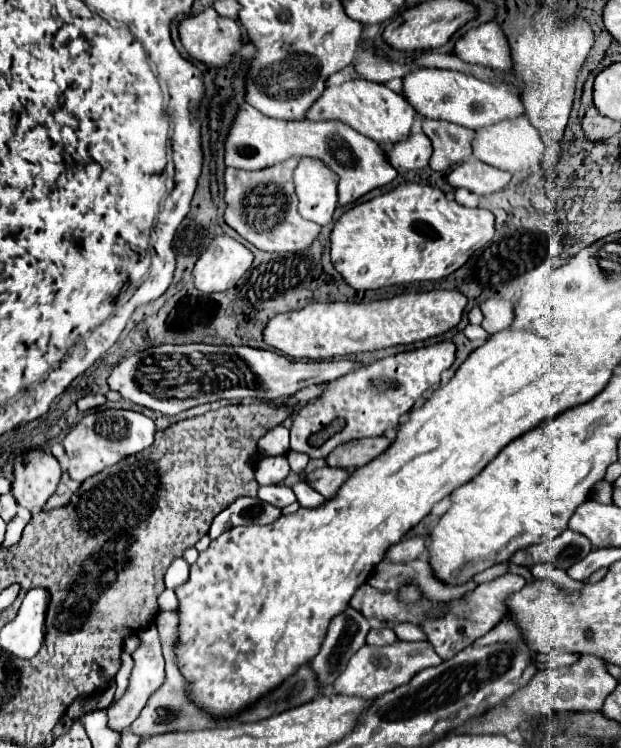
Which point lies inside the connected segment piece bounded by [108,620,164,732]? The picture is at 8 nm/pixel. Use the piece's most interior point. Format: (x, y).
(147, 675)

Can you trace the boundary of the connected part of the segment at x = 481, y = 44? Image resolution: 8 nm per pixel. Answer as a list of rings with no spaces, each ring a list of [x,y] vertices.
[[[486,22],[468,30],[454,46],[454,52],[470,64],[482,64],[496,70],[510,70],[512,58],[504,32],[496,22]]]

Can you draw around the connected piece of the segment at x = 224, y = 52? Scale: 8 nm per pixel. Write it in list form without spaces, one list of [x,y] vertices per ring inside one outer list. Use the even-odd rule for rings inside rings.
[[[212,6],[204,8],[200,14],[190,14],[190,16],[182,18],[180,24],[178,24],[178,34],[180,34],[180,42],[186,48],[186,52],[194,60],[200,60],[200,62],[210,64],[210,66],[228,64],[230,58],[234,56],[234,52],[246,44],[242,40],[238,24],[234,20],[230,20],[230,18],[220,16]]]

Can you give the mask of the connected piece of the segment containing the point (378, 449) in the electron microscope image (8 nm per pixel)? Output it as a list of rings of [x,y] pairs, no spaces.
[[[378,436],[378,438],[364,438],[364,440],[352,440],[346,444],[340,444],[332,454],[326,456],[326,464],[332,468],[344,468],[350,470],[368,464],[378,454],[382,454],[390,446],[390,440]]]

